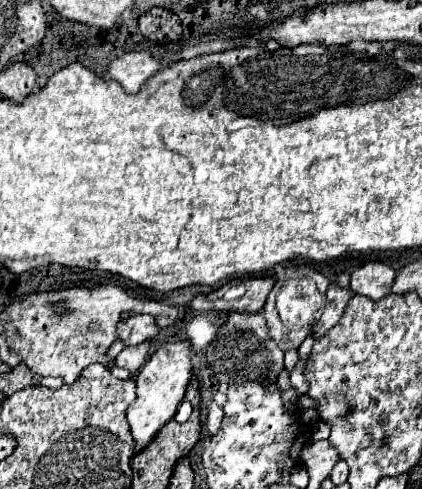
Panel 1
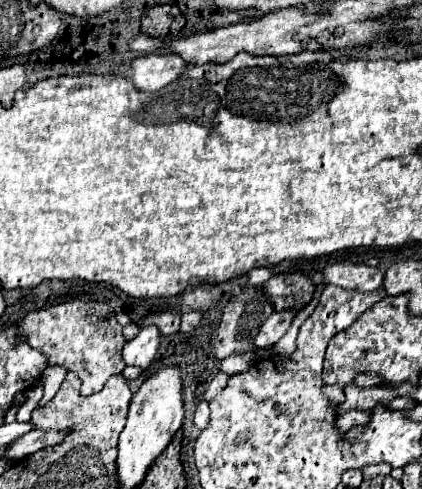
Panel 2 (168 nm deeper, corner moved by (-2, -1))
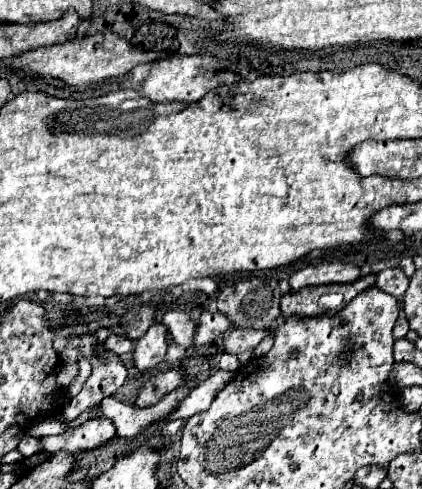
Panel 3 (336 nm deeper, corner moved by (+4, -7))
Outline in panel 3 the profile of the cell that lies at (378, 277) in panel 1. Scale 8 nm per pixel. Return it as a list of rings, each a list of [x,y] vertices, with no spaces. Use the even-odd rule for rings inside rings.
[[[322,263],[322,265],[308,265],[300,271],[296,271],[288,281],[290,289],[298,291],[302,287],[314,287],[314,285],[328,285],[328,283],[354,283],[360,279],[362,273],[352,263]]]

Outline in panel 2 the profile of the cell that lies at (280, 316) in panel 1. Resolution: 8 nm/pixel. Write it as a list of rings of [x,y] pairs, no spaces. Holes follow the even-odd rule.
[[[282,311],[282,313],[272,313],[260,327],[258,335],[254,337],[254,345],[274,345],[290,327],[294,319],[294,313],[292,311]]]

